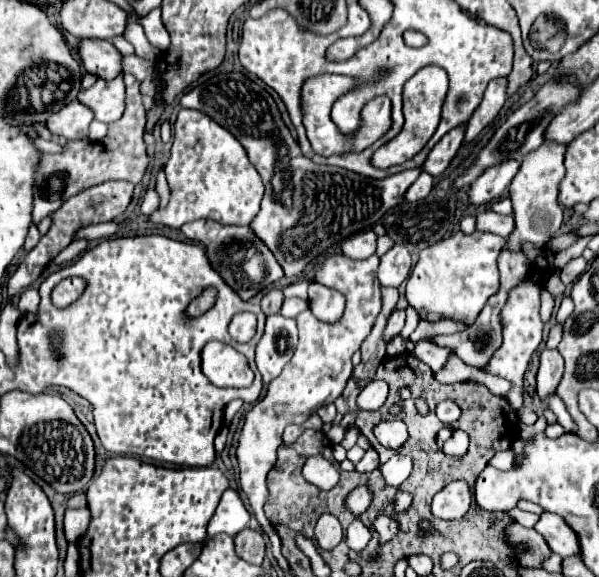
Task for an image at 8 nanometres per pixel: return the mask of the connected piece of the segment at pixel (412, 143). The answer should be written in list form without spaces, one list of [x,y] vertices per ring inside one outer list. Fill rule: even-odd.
[[[424,67],[412,79],[406,81],[406,87],[404,87],[404,119],[406,119],[404,127],[394,139],[390,139],[386,145],[382,145],[372,155],[370,161],[376,169],[390,169],[390,167],[402,165],[402,163],[410,161],[418,151],[422,151],[422,147],[430,141],[430,137],[434,135],[434,131],[440,123],[440,109],[442,109],[446,91],[448,91],[448,75],[440,67]]]

